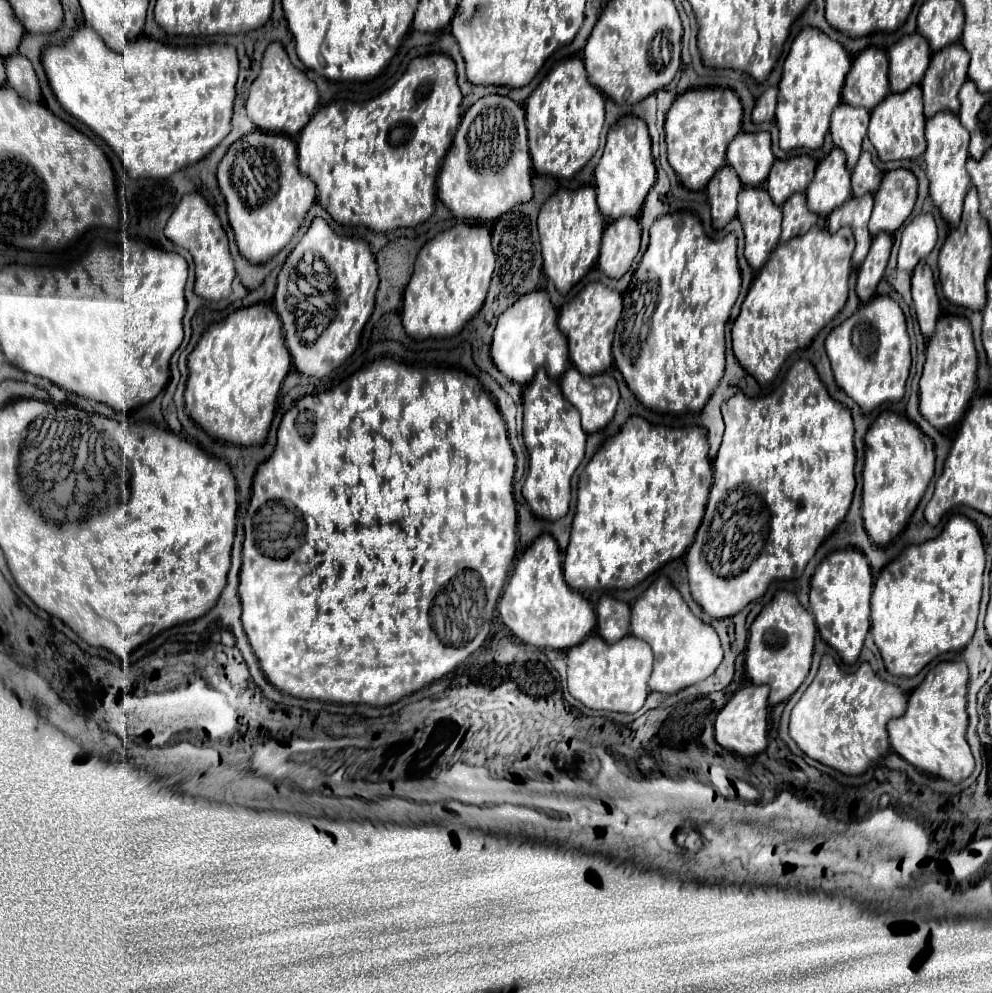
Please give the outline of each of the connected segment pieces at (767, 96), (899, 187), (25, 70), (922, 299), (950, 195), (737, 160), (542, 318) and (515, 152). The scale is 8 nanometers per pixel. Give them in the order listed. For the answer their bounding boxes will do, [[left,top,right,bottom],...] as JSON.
[[752,86,778,124],[870,168,916,234],[6,52,40,102],[912,260,940,338],[924,112,970,228],[728,132,774,186],[490,290,570,384],[438,94,532,220]]

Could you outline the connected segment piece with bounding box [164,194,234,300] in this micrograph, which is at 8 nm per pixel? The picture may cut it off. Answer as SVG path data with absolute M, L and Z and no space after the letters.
M186 194L182 196L180 204L168 218L164 226L164 236L172 240L176 246L186 248L196 266L196 294L206 300L220 300L230 296L230 284L234 280L234 262L228 250L228 236L210 208L210 204L200 194Z

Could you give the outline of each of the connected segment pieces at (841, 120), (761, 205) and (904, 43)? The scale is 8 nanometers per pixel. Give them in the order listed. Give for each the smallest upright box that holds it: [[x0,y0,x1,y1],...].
[[830,102,870,170],[738,186,782,270],[890,32,932,92]]

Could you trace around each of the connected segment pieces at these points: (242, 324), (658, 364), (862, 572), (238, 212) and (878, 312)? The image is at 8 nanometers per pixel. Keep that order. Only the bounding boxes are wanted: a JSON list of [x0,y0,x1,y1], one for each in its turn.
[[186,302,290,446],[612,210,740,412],[810,548,872,664],[218,130,316,264],[826,296,912,412]]

